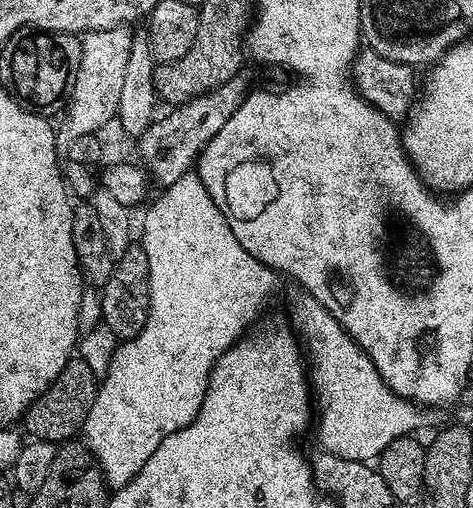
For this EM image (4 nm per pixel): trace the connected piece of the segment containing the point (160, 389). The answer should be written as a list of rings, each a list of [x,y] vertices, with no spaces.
[[[196,172],[184,173],[179,179],[175,179],[175,183],[164,186],[160,193],[161,198],[146,211],[145,218],[141,221],[141,237],[139,237],[139,244],[147,251],[147,259],[149,260],[149,314],[147,315],[147,323],[143,323],[143,331],[139,331],[139,335],[135,335],[130,341],[121,341],[118,344],[114,358],[111,359],[110,367],[107,368],[107,373],[100,378],[95,403],[91,407],[83,426],[83,444],[92,453],[101,472],[105,474],[106,482],[113,487],[131,483],[131,479],[135,479],[135,475],[139,475],[139,471],[143,471],[143,463],[147,463],[147,459],[151,459],[151,455],[155,455],[155,447],[159,447],[159,443],[163,443],[163,439],[167,439],[167,435],[190,425],[195,419],[195,415],[199,415],[199,407],[203,403],[205,392],[209,386],[209,372],[213,369],[213,362],[221,358],[223,351],[227,351],[235,342],[246,336],[247,330],[250,328],[248,325],[264,311],[269,296],[277,289],[278,274],[263,263],[259,263],[259,259],[255,259],[247,251],[243,251],[239,239],[235,239],[235,235],[227,223],[225,213],[221,210],[219,202],[211,199],[211,195],[207,195],[207,187],[203,187],[203,183],[197,177]]]

